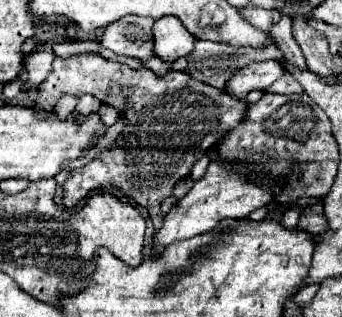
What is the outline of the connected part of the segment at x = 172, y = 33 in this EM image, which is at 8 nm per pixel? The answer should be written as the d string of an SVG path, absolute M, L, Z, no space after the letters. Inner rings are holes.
M161 17L153 25L155 39L155 55L165 61L175 61L179 57L189 55L195 47L195 37L183 27L177 17Z

